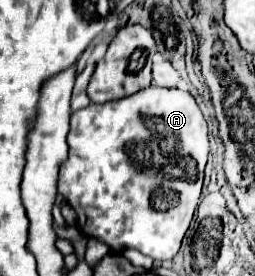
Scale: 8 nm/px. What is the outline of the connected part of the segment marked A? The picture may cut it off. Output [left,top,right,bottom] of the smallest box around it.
[59,86,209,260]

